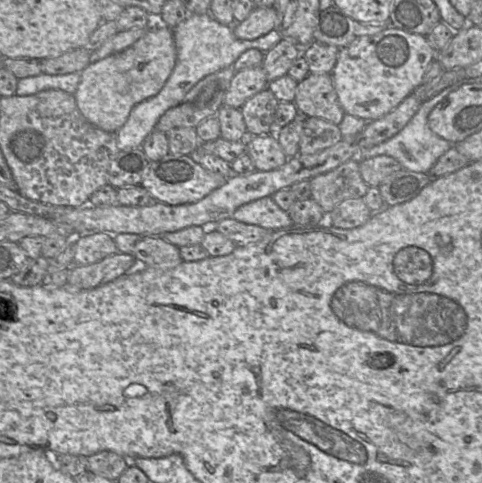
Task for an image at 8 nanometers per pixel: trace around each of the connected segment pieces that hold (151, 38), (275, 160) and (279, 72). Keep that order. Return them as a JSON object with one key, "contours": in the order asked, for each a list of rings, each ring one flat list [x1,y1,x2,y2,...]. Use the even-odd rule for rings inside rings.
{"contours":[[[153,22,147,28,145,35,133,45,102,60,90,63,80,72,80,82,76,92,73,94,79,111,97,128,106,132,117,132,124,125,136,104,160,92,174,69,176,57,177,51,173,29]],[[275,133,247,136,246,153,259,171,280,168,288,161]],[[283,37,277,45,265,53,262,67,268,81,271,82,286,75,302,52,303,49,298,44]]]}

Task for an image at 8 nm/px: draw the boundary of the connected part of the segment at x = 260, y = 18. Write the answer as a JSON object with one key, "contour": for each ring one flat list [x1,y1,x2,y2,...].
{"contour":[[275,7,254,8,242,22,234,23,234,35,241,40,254,40,278,29,278,13]]}

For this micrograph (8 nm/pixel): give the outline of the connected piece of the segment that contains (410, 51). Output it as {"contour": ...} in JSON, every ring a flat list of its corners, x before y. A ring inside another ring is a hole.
{"contour":[[388,27,375,35,362,36,348,46,339,48,331,75,344,112,367,122,388,114,422,83,425,72,435,59,435,54,426,36,407,33,395,27]]}

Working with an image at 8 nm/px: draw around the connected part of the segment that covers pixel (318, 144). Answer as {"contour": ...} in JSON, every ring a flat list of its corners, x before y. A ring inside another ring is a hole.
{"contour":[[317,117,305,118,299,154,311,155,329,148,343,139,338,125]]}

